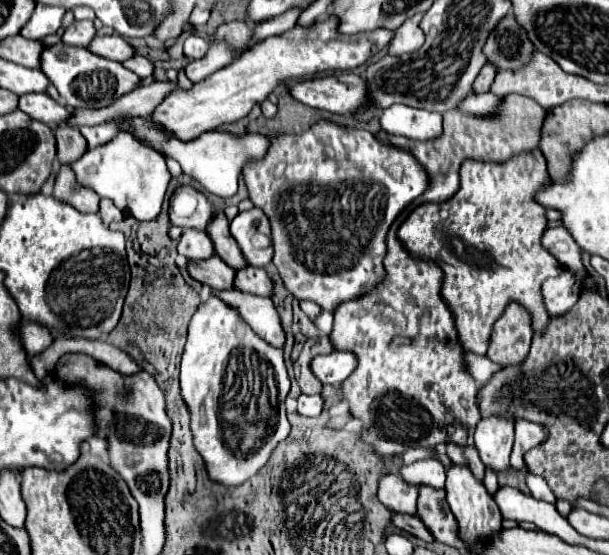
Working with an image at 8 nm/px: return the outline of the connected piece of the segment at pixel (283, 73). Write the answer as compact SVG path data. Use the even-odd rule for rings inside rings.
M328 16L324 22L316 22L310 28L294 26L286 34L272 36L250 52L232 60L232 64L228 64L226 68L216 70L200 84L194 84L190 90L172 90L162 100L162 104L156 106L148 120L156 128L162 128L164 136L178 136L178 140L188 142L202 132L244 118L254 104L266 100L266 96L284 82L314 78L316 74L326 70L354 70L394 38L394 32L386 28L360 32L354 36L340 34L336 28L338 20L334 16Z

